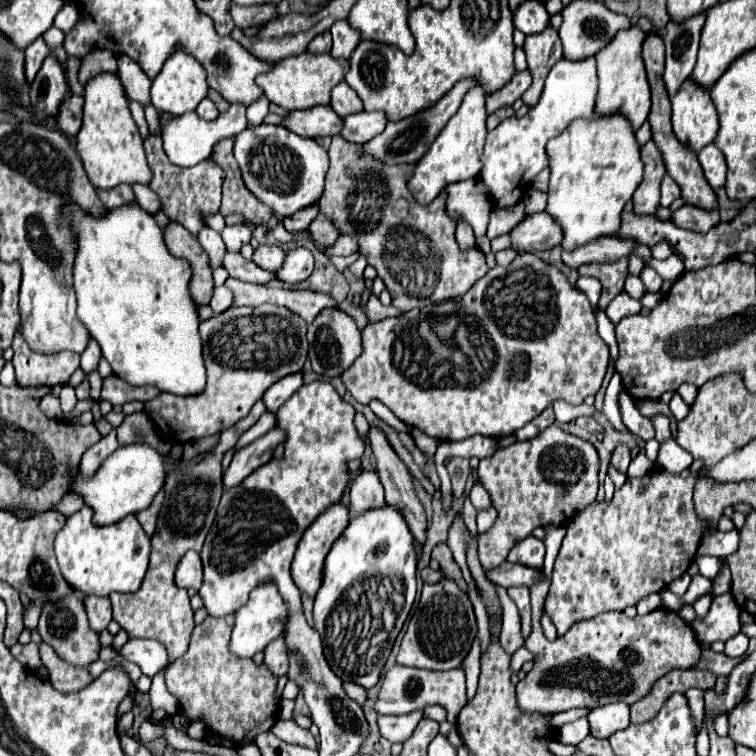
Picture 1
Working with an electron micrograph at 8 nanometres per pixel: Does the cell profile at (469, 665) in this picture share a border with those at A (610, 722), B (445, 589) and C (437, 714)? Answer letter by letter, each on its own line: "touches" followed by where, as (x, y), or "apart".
A: apart
B: touches (468, 651)
C: apart

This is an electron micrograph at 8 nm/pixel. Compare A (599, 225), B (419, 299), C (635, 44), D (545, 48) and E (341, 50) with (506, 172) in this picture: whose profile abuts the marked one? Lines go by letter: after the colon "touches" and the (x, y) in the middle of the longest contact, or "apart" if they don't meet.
A: touches (561, 134)
B: apart
C: touches (597, 85)
D: touches (544, 83)
E: apart

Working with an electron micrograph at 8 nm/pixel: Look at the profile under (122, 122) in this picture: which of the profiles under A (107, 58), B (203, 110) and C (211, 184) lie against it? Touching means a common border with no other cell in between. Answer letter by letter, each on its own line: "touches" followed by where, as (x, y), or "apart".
A: touches (101, 74)
B: apart
C: touches (147, 162)

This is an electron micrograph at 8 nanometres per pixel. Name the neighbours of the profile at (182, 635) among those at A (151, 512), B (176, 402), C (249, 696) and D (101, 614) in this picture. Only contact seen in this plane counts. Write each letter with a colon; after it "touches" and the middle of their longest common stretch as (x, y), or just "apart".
A: touches (158, 513)
B: touches (240, 419)
C: touches (170, 665)
D: touches (111, 607)

